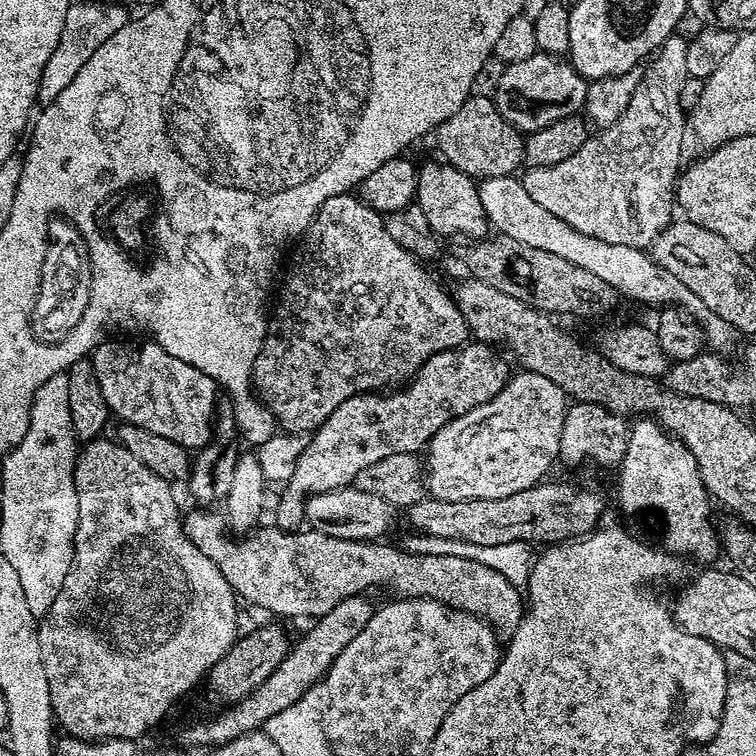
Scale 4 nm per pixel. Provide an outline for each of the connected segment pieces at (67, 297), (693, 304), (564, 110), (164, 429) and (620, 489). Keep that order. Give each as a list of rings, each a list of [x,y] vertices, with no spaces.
[[[63,217],[47,224],[47,248],[40,271],[39,292],[29,324],[32,336],[43,344],[57,344],[68,336],[85,313],[90,294],[89,251],[76,227]]]
[[[515,175],[503,176],[483,181],[479,185],[480,198],[489,225],[501,236],[520,242],[522,246],[546,250],[556,256],[565,258],[569,263],[580,266],[594,276],[604,280],[617,295],[636,300],[642,304],[658,306],[681,306],[684,303],[690,311],[696,312],[695,323],[698,325],[707,347],[712,350],[724,350],[734,337],[734,329],[718,315],[711,313],[702,304],[700,298],[687,292],[685,284],[678,281],[668,272],[662,270],[643,250],[636,247],[621,246],[618,243],[606,243],[598,238],[590,238],[578,230],[574,230],[560,218],[556,218],[548,210],[526,193],[523,181]]]
[[[537,54],[526,58],[526,62],[505,67],[504,74],[496,87],[494,103],[507,124],[514,126],[522,134],[531,134],[546,126],[554,126],[554,122],[562,122],[566,118],[583,113],[589,87],[589,81],[579,76],[567,59]]]
[[[107,339],[97,346],[90,359],[94,366],[94,374],[98,374],[98,386],[102,386],[102,398],[106,398],[109,413],[117,416],[117,421],[125,424],[136,424],[139,428],[150,430],[150,434],[158,434],[162,438],[170,438],[170,442],[178,442],[183,448],[199,450],[207,446],[212,439],[214,417],[218,407],[216,392],[218,385],[202,370],[174,358],[162,350],[162,346],[153,345],[142,348],[138,341],[124,339]]]
[[[637,419],[631,425],[628,445],[622,462],[618,465],[620,477],[616,480],[616,500],[624,512],[657,512],[664,519],[663,547],[677,557],[693,556],[696,560],[708,560],[718,552],[718,538],[708,526],[708,502],[710,495],[704,488],[694,458],[674,436],[668,435],[655,420]]]

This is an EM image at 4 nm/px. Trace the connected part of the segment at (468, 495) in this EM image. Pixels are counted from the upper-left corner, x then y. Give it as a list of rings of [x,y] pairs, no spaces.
[[[517,371],[490,402],[456,416],[426,445],[426,492],[433,500],[506,498],[541,483],[555,465],[566,411],[564,392],[550,378]]]

